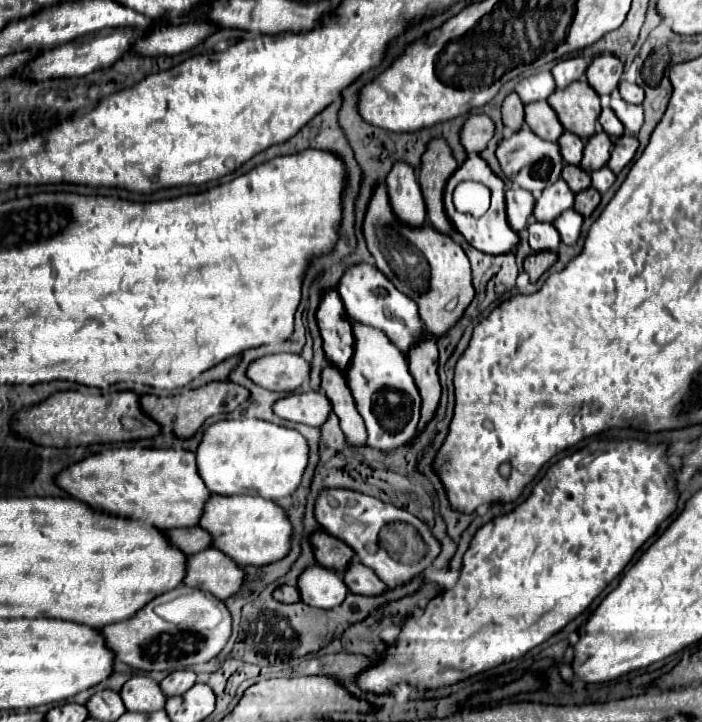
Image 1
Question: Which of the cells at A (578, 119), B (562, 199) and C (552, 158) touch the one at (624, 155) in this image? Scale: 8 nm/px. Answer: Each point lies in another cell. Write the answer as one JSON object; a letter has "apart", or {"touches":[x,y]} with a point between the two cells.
{"A":"apart","B":"apart","C":"apart"}

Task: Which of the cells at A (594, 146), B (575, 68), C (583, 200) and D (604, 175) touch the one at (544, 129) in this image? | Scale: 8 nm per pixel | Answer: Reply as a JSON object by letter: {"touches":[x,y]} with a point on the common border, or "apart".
{"A":"apart","B":"apart","C":"apart","D":"apart"}

